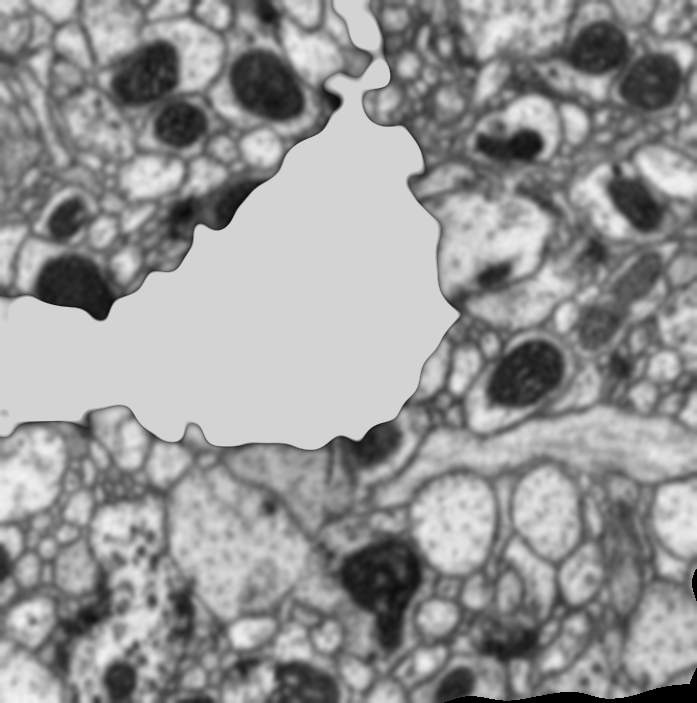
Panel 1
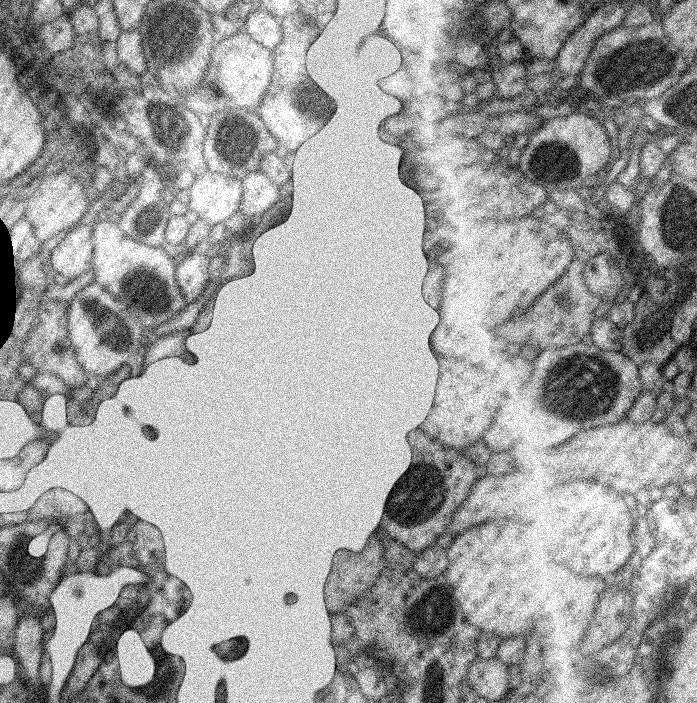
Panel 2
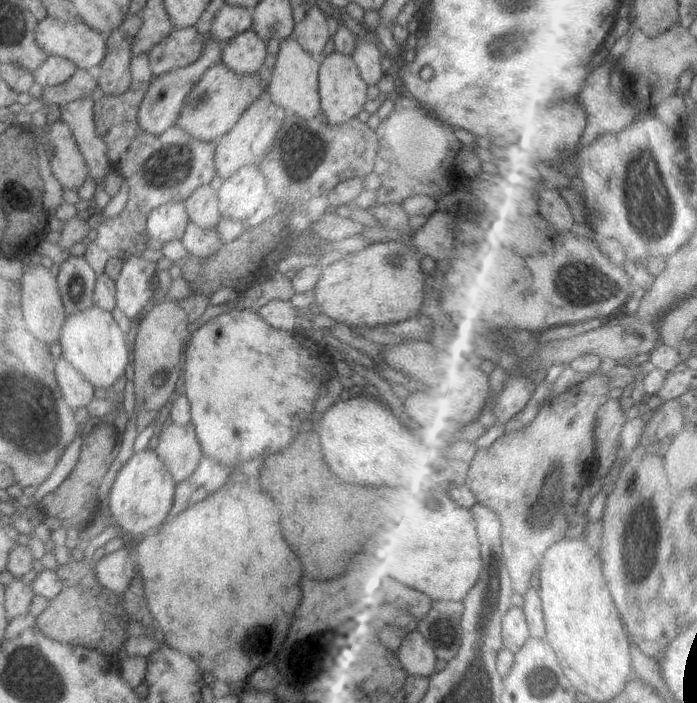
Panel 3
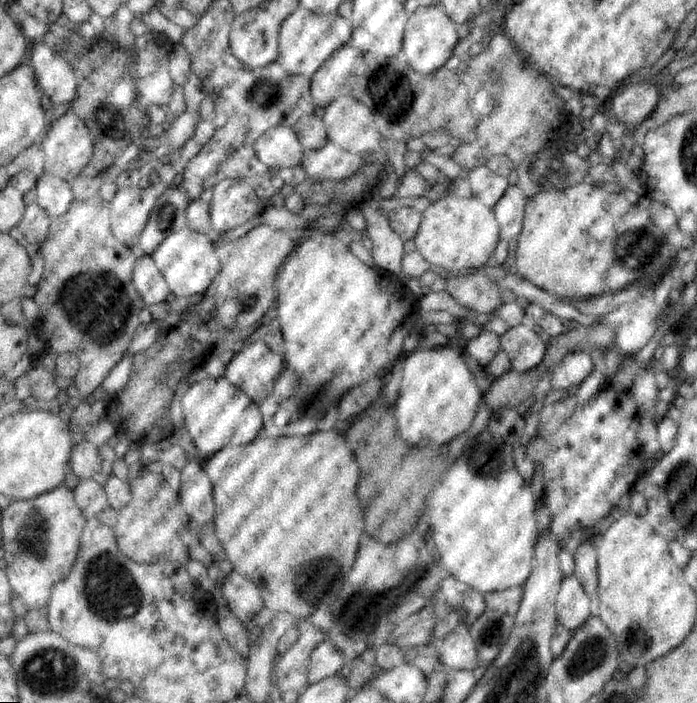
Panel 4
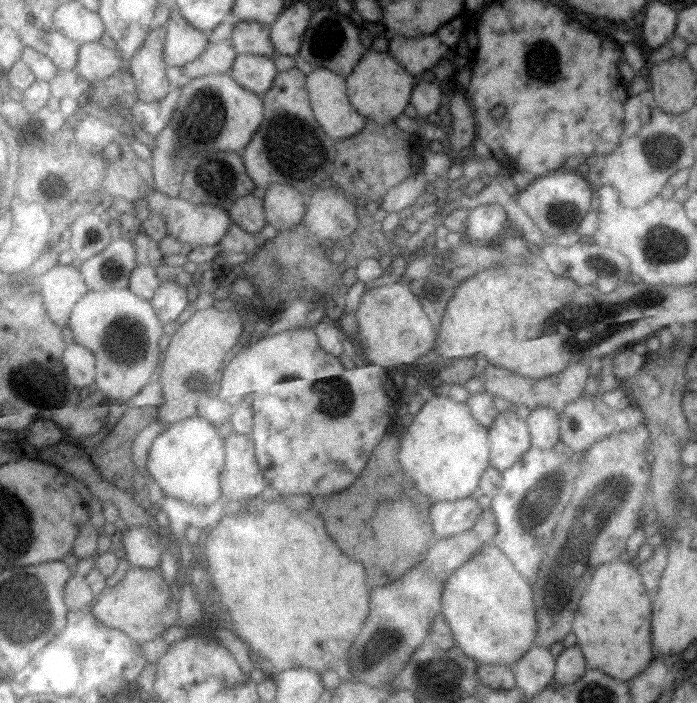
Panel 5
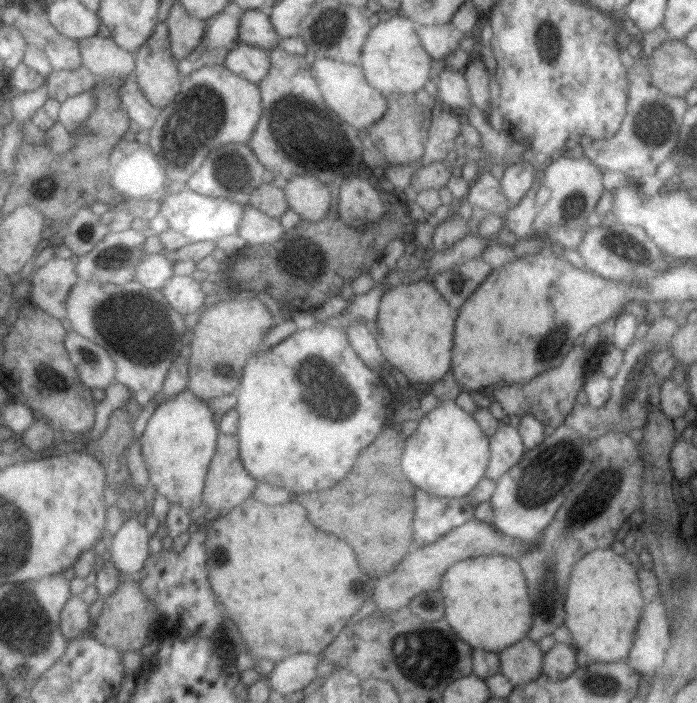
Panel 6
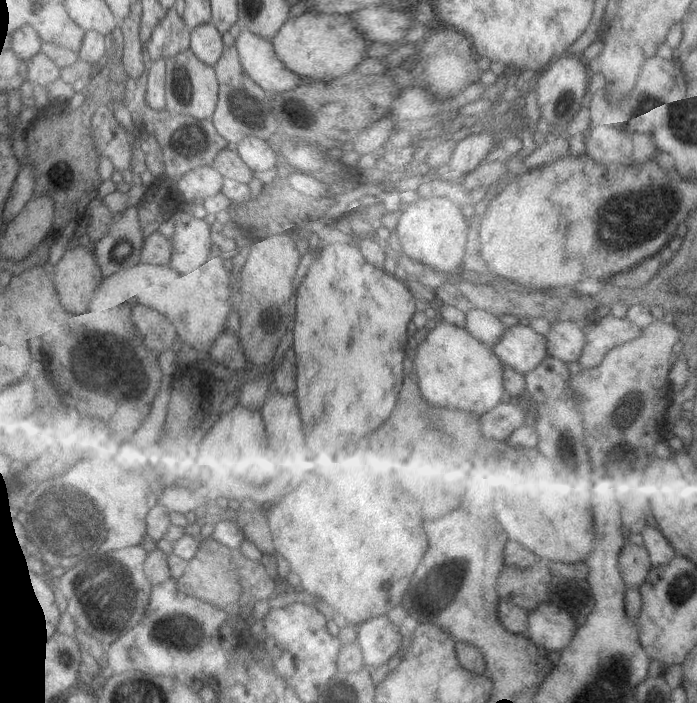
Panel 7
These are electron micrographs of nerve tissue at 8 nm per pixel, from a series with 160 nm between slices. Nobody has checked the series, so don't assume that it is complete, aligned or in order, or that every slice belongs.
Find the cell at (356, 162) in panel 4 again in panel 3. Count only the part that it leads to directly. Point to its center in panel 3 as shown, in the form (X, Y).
(201, 243)

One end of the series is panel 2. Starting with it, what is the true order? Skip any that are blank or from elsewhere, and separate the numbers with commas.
2, 1, 6, 5, 7, 3, 4

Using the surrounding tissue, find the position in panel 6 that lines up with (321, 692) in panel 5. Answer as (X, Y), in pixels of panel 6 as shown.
(306, 681)

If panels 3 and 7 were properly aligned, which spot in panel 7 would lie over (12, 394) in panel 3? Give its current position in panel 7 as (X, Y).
(86, 347)

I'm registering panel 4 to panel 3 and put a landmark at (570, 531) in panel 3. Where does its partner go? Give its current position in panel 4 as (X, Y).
(628, 507)

